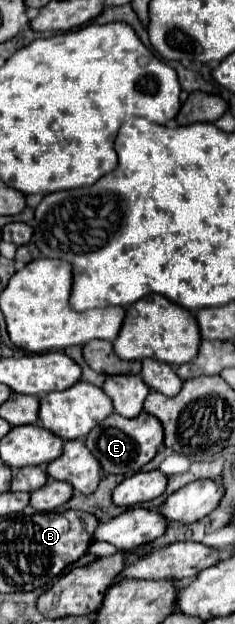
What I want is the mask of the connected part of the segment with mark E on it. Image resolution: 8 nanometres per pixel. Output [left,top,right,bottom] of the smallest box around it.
[85,413,163,477]

